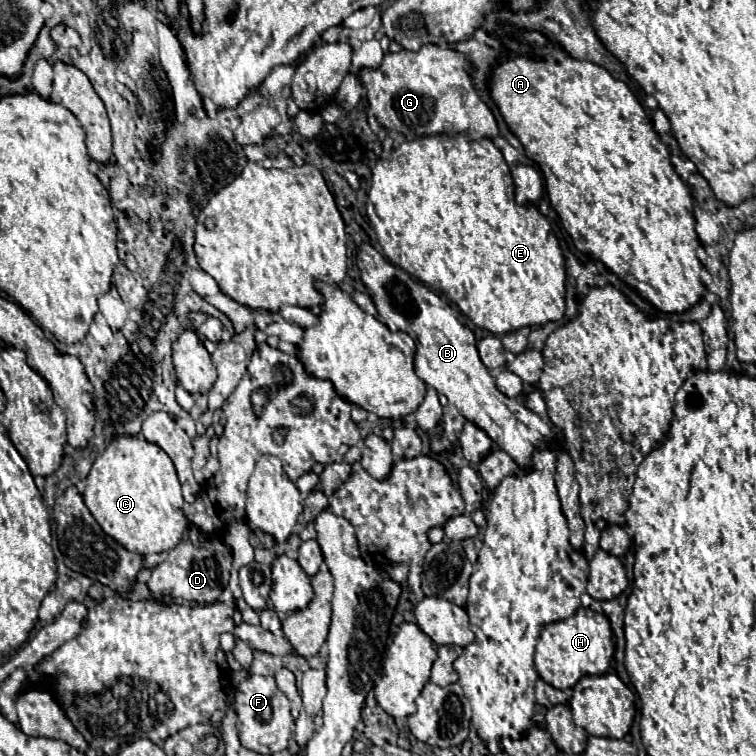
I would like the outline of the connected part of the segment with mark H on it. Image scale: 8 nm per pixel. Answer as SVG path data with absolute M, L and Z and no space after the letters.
M579 608L567 620L551 622L541 630L535 650L535 670L547 684L565 690L573 688L583 676L597 676L607 672L613 652L615 644L609 620L601 612L595 612L591 608Z

